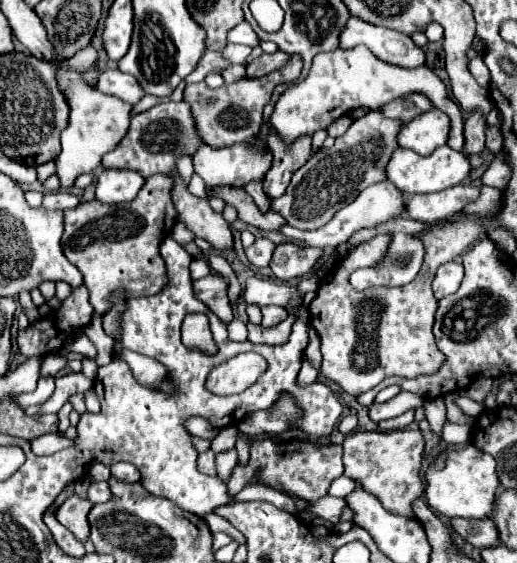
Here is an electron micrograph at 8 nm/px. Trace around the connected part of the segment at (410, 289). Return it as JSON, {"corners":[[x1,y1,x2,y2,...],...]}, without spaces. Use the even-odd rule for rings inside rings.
{"corners":[[461,221,461,225,447,225,445,229,433,229,433,233,425,233,421,237,425,241,425,261,421,267,421,273,417,279,413,279,405,287,379,287,379,289,367,289,367,291,355,291,349,283,349,275,353,273,351,261,339,261,335,273,325,279,319,285,317,297,309,305,309,321,315,327,317,335,321,337,321,353,323,353,323,365,319,373,337,383,345,393,349,395,361,395,375,385,379,385,383,379,399,375,399,377,419,377,419,375,433,375,439,371,439,367,445,363,445,355,437,349,435,337,433,337,433,323,435,323,435,311,437,311,437,299,431,293,431,281,435,277,435,271,439,265,453,261,457,255,461,255,473,241,477,241,481,235,481,229,473,225,473,221]]}

